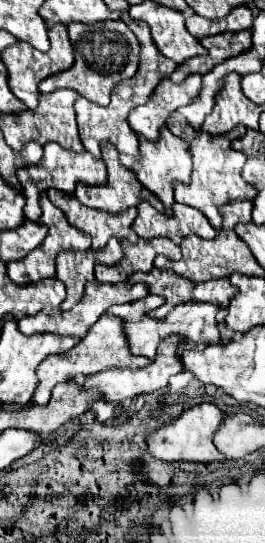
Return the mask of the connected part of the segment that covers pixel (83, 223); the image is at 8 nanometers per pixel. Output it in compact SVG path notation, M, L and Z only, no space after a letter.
M49 189L47 195L49 199L53 199L53 203L57 203L65 211L69 223L75 229L89 233L93 237L93 245L91 245L93 251L103 249L111 237L127 239L127 241L139 239L131 229L137 217L135 207L129 207L119 213L107 213L107 211L85 207L75 199L75 195L65 195L63 191L57 191L57 189Z

